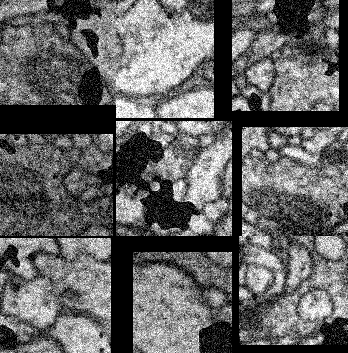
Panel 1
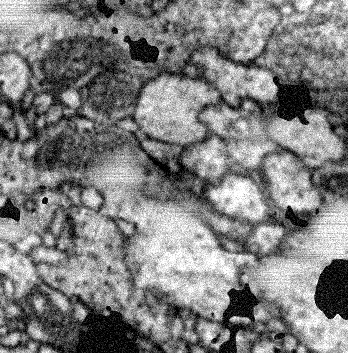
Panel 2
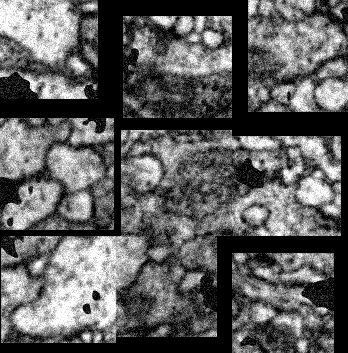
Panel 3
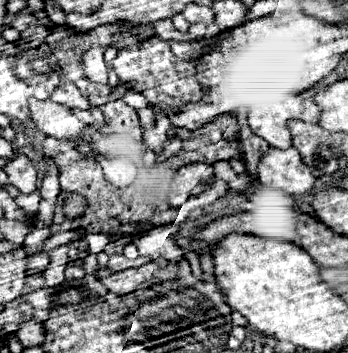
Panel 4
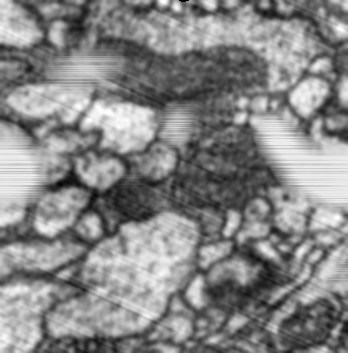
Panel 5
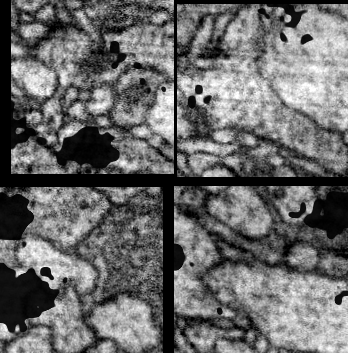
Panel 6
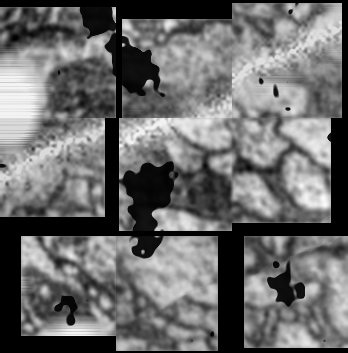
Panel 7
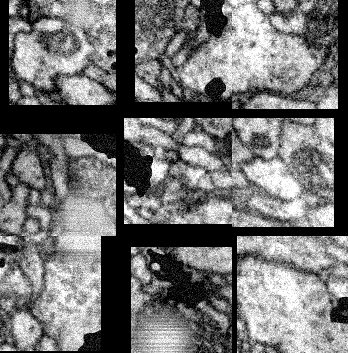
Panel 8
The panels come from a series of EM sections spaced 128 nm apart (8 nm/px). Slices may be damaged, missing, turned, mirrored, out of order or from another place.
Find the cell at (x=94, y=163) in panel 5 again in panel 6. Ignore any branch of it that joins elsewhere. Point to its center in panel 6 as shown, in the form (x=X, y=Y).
(x=29, y=352)

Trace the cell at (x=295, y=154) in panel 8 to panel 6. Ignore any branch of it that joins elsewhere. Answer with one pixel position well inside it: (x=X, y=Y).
(x=64, y=314)

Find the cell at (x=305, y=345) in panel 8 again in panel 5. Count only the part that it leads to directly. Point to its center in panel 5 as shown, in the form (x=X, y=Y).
(x=127, y=278)

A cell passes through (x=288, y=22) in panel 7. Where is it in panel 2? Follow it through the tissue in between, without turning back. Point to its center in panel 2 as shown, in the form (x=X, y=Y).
(x=303, y=4)

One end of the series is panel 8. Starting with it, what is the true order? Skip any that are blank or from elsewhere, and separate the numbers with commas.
8, 4, 1, 3, 5, 7, 2, 6

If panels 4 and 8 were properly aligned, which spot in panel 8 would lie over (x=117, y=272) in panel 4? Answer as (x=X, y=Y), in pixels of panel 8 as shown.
(x=139, y=271)

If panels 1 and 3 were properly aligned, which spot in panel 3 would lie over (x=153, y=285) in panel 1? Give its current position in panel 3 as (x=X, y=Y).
(x=82, y=255)

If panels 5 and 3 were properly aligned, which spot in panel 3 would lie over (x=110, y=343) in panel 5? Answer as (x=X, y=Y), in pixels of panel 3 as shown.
(x=97, y=329)

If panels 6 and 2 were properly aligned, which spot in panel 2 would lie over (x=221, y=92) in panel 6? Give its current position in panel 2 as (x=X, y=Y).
(x=63, y=272)

